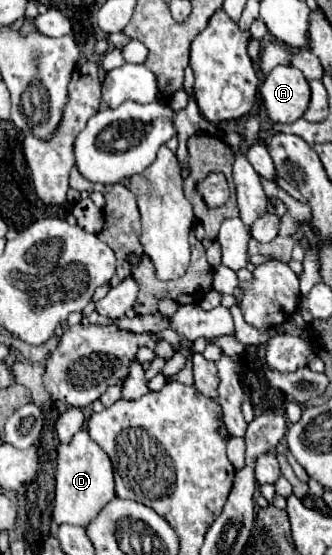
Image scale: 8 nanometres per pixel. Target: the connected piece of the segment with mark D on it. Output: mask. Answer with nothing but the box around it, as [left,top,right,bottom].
[53,429,115,525]

